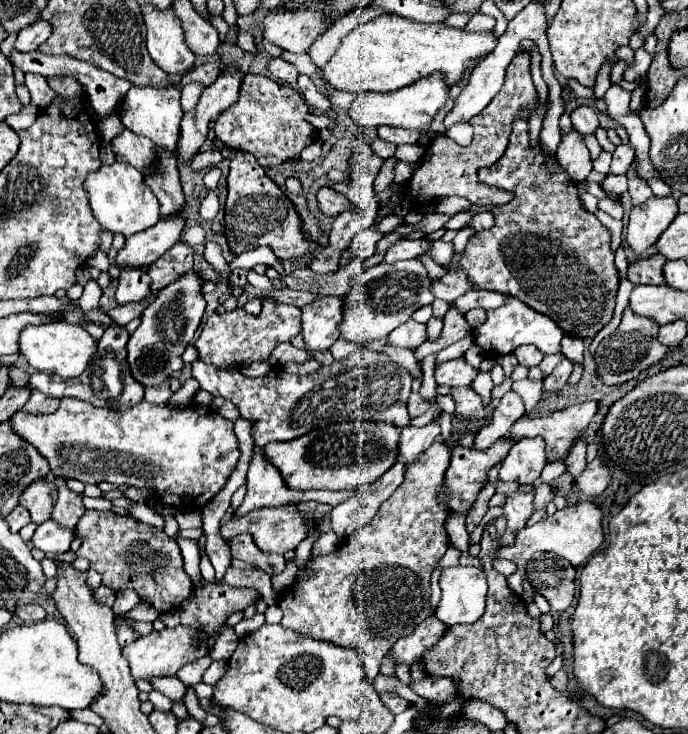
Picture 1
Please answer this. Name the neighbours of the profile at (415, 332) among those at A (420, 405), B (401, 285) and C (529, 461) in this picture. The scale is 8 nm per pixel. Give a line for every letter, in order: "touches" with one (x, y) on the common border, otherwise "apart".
A: apart
B: touches (397, 327)
C: apart

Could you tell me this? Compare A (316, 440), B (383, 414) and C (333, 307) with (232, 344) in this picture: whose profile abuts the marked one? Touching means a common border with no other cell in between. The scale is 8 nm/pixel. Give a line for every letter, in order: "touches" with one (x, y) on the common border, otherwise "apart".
A: apart
B: touches (217, 367)
C: touches (301, 320)

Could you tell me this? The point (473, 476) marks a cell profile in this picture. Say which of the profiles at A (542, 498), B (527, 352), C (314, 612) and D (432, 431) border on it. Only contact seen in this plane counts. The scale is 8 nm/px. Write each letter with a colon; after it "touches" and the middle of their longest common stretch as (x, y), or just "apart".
A: apart
B: apart
C: touches (445, 471)
D: apart

